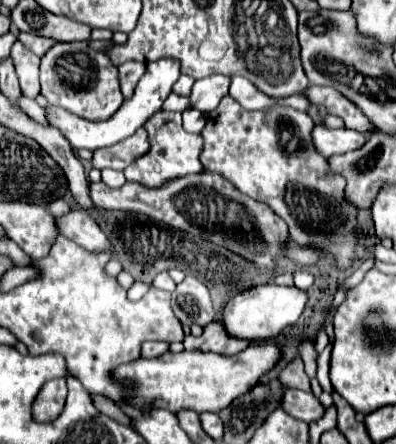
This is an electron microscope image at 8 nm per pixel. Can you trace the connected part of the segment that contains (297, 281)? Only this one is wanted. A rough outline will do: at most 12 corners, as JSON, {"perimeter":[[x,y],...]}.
{"perimeter":[[308,271],[294,273],[294,285],[307,290],[314,282]]}

